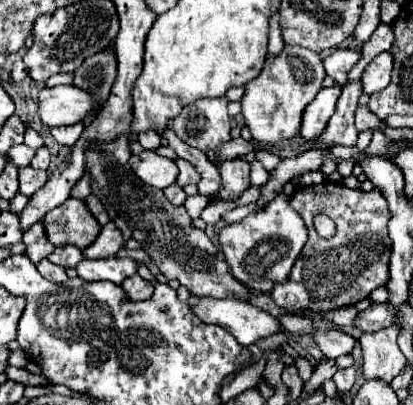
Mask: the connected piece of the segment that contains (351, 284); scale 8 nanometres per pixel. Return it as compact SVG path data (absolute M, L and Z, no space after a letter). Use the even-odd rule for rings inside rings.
M322 182L314 186L298 186L290 196L290 206L302 216L308 228L308 240L294 262L290 278L282 284L276 284L272 290L274 302L288 310L296 312L302 308L310 310L336 310L348 304L364 300L374 288L386 286L388 282L388 264L390 264L390 238L386 232L392 212L386 198L376 188L370 192L350 190L342 182ZM314 214L326 214L336 224L336 236L322 240L314 226Z

